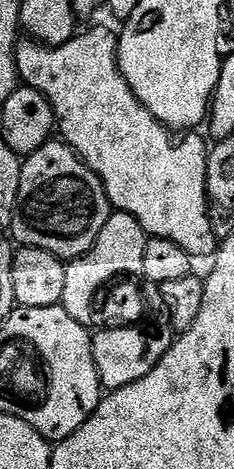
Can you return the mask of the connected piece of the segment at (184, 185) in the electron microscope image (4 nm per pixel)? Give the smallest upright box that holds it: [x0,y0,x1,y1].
[16,28,218,258]

